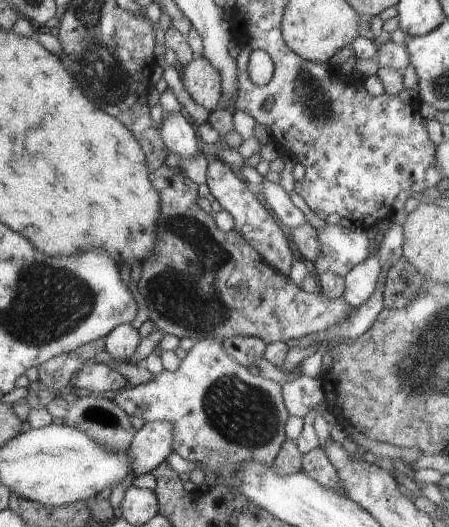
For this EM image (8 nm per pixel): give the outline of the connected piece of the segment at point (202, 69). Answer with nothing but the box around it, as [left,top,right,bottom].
[180,57,223,112]

